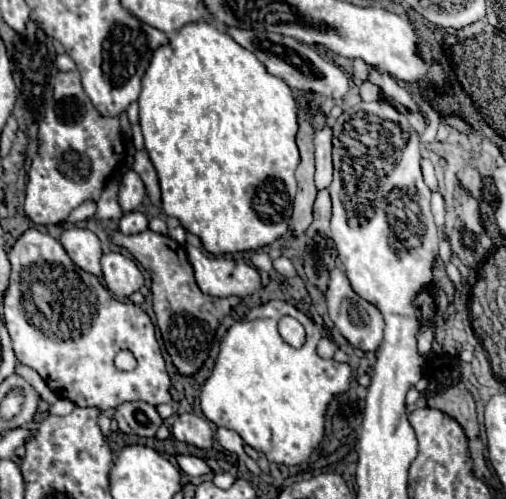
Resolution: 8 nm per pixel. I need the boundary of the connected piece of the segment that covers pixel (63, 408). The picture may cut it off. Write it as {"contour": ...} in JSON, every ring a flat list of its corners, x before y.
{"contour":[[58,400,56,404,50,406,50,414,56,414,56,416,66,416,74,410,74,402,70,400]]}

